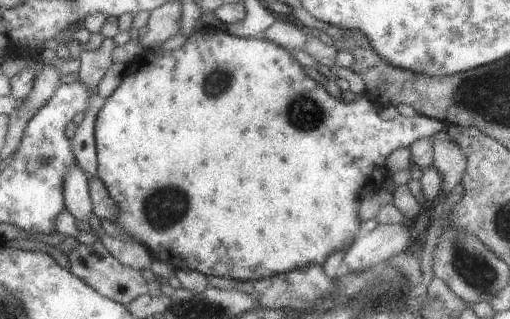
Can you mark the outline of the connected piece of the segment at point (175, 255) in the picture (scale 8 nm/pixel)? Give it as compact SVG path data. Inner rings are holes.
M225 28L192 32L180 48L170 51L161 51L160 48L157 48L152 52L147 52L147 56L145 56L145 60L141 62L141 67L138 70L122 76L119 86L104 99L103 104L97 111L93 125L93 138L96 150L96 177L103 183L108 195L118 206L117 218L114 220L113 225L117 229L125 232L125 234L128 234L129 237L138 243L141 243L151 256L153 256L153 260L167 262L167 264L175 270L195 270L195 272L201 272L201 274L204 274L205 276L211 275L232 278L238 281L256 281L281 272L301 269L307 265L321 265L329 254L339 250L345 252L345 248L355 240L355 231L360 229L360 222L357 217L359 202L362 198L360 192L367 183L371 182L371 180L378 179L379 174L383 174L383 161L388 154L398 147L408 147L418 138L433 137L447 125L444 122L417 114L410 117L395 115L391 120L381 120L376 114L377 107L374 107L363 94L355 94L354 98L349 101L334 99L327 91L325 91L323 85L316 83L312 78L305 74L305 68L302 68L302 66L299 65L299 63L290 55L289 51L281 48L281 46L277 46L275 43L259 37L238 37L237 35L229 34Z

